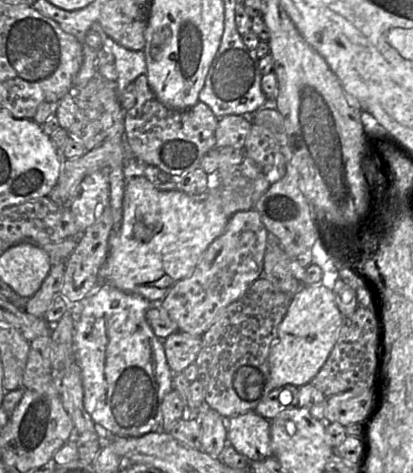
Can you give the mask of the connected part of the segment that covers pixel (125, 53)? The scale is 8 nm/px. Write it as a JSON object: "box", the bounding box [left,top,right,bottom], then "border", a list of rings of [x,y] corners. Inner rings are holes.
{"box":[91,22,147,101],"border":[[[94,22],[91,30],[95,31],[102,40],[102,47],[108,49],[114,56],[118,78],[116,80],[118,101],[125,88],[141,74],[147,73],[145,53],[143,50],[133,51],[123,47],[109,37],[98,22]]]}

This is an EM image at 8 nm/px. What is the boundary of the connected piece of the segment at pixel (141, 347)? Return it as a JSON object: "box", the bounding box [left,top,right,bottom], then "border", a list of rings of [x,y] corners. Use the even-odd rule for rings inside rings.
{"box":[70,282,174,438],"border":[[[106,282],[80,302],[70,305],[74,320],[74,360],[81,369],[83,405],[104,435],[138,438],[162,428],[162,403],[173,389],[174,374],[167,363],[163,340],[155,335],[146,320],[151,305],[142,296],[124,292]]]}

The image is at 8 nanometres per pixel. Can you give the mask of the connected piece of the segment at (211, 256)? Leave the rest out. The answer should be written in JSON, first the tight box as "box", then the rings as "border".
{"box":[159,210,268,336],"border":[[[256,210],[233,214],[224,232],[202,254],[193,273],[176,282],[159,303],[178,325],[178,331],[202,336],[220,311],[240,299],[250,285],[263,275],[267,245],[268,231]]]}

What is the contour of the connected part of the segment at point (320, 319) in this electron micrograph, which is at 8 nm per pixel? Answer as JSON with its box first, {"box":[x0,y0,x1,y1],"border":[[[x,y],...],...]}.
{"box":[269,282,343,390],"border":[[[321,282],[302,285],[292,297],[269,351],[272,390],[285,385],[299,388],[310,383],[329,357],[342,322],[343,316],[335,303],[331,289]]]}

